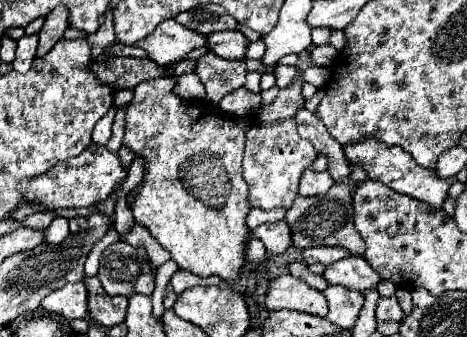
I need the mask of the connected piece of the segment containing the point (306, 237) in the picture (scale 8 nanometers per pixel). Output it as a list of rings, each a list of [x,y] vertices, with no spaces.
[[[353,165],[351,175],[343,181],[335,181],[333,187],[329,189],[329,193],[325,193],[321,197],[297,195],[291,209],[285,215],[285,221],[291,225],[291,231],[293,231],[293,245],[297,249],[305,249],[305,247],[313,247],[313,245],[337,245],[337,247],[347,249],[351,255],[363,255],[365,241],[361,239],[361,235],[357,233],[357,229],[353,225],[351,195],[353,195],[355,185],[359,185],[365,179],[367,179],[367,173],[359,165]]]

